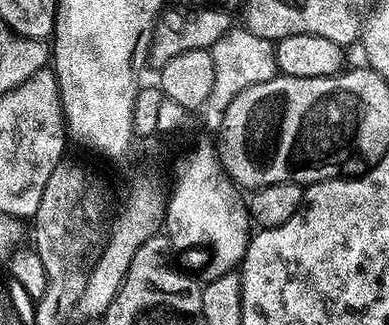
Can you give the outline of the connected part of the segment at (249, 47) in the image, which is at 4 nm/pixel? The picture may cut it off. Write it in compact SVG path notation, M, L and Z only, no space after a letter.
M244 27L236 28L225 32L210 48L214 63L214 85L211 86L210 95L200 109L199 116L202 116L206 128L211 132L220 131L223 114L231 104L231 99L235 98L235 94L243 91L247 86L269 81L278 73L274 41L259 38Z

